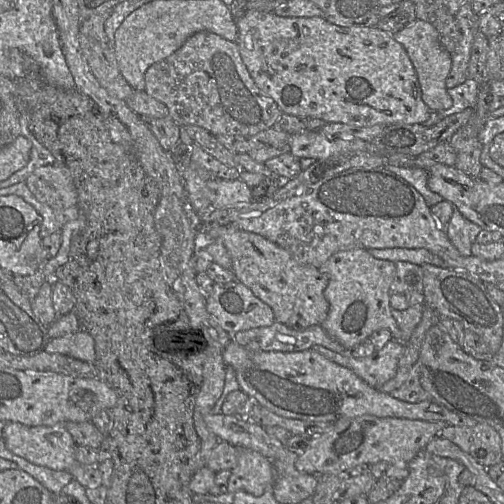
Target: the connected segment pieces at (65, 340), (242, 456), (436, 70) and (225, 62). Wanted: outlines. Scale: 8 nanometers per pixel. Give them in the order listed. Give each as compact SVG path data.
M85 329L51 339L45 347L48 353L59 353L82 361L94 363L95 341Z
M238 448L237 464L231 470L226 492L244 491L261 496L272 487L273 481L274 470L269 458L247 448Z
M415 19L400 31L393 34L393 38L406 50L418 76L422 99L432 112L449 109L453 100L448 93L445 80L452 65L451 54L440 43L439 33L427 21Z
M201 31L190 36L172 55L151 65L145 73L145 91L162 102L179 126L195 125L212 135L250 138L272 128L282 111L257 87L236 42Z

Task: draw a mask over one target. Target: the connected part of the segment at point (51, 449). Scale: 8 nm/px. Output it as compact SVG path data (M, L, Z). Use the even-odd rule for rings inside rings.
M6 422L2 438L9 451L29 462L53 470L69 472L85 488L97 488L102 485L102 473L97 465L83 465L75 457L76 444L66 430L65 423L53 426L27 426L19 422Z

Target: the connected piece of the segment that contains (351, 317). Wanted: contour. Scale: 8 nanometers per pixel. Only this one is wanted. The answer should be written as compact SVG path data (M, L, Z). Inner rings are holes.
M357 247L335 252L318 269L328 277L324 296L329 303L329 311L320 325L329 336L339 342L346 350L352 350L378 329L389 330L392 339L401 342L401 330L391 315L389 302L390 285L395 276L395 262L375 258L369 250Z

